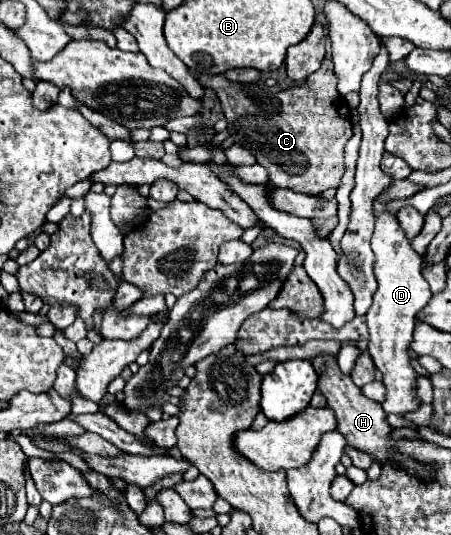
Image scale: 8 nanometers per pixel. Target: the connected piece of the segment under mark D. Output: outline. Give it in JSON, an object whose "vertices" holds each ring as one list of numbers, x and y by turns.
{"vertices":[[382,212,376,216,376,230,372,236,372,250,374,250,374,276,378,282,378,290,374,294,374,302,366,312,368,330,370,330,370,344,368,352,376,364,376,368,382,372,382,382,388,388,386,400,382,402,382,408,386,414,404,414,414,408,418,408,420,400,414,394,414,380,416,370,410,364,408,346,412,342,412,330,416,322,416,314,428,304,432,298,428,282,424,280,420,272,422,258,414,252,410,246,410,240,400,232,396,224,396,216]]}

